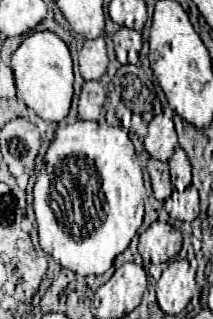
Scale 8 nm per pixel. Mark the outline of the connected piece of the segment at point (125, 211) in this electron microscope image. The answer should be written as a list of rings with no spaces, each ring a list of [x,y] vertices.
[[[76,120],[74,124],[62,122],[56,128],[54,138],[44,154],[44,166],[36,174],[32,194],[40,248],[58,264],[82,276],[104,274],[108,268],[112,268],[114,258],[128,248],[144,218],[144,182],[134,144],[126,130],[98,122]]]

